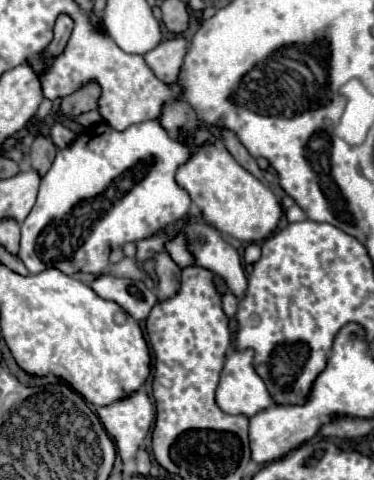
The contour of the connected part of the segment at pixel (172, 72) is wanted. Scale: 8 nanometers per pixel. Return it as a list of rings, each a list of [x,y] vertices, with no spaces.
[[[183,37],[167,39],[159,43],[155,49],[151,49],[149,53],[145,53],[143,59],[157,79],[161,79],[167,85],[173,85],[181,71],[183,57],[187,55],[187,47],[189,43]]]

